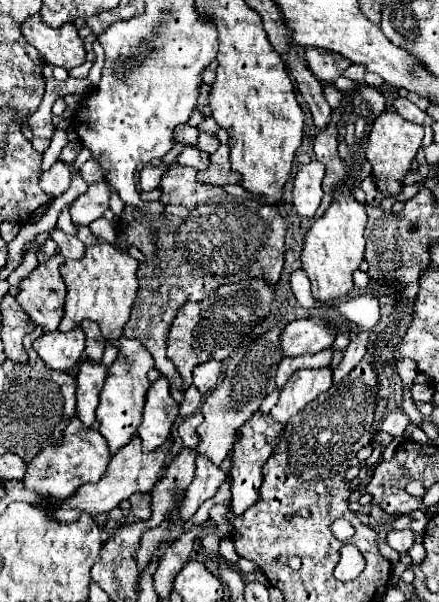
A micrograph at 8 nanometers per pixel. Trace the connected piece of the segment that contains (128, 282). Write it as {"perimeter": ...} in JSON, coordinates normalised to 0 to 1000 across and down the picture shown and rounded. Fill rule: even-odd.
{"perimeter":[[[230,395],[226,405],[194,415],[185,432],[153,432],[148,442],[139,442],[139,458],[153,472],[153,498],[134,548],[157,551],[180,545],[189,532],[212,532],[226,538],[239,568],[267,568],[285,535],[294,532],[298,505],[317,478],[312,442],[317,435],[308,429],[271,419],[262,405],[248,405]]]}

